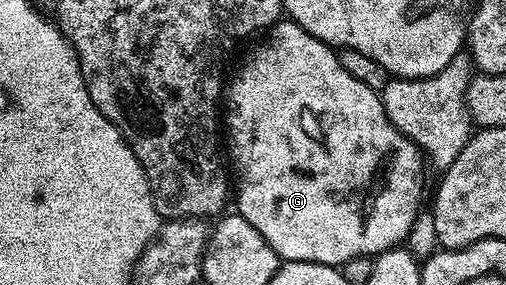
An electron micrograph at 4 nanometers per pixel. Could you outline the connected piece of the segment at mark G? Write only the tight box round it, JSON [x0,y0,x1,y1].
[224,19,420,267]

